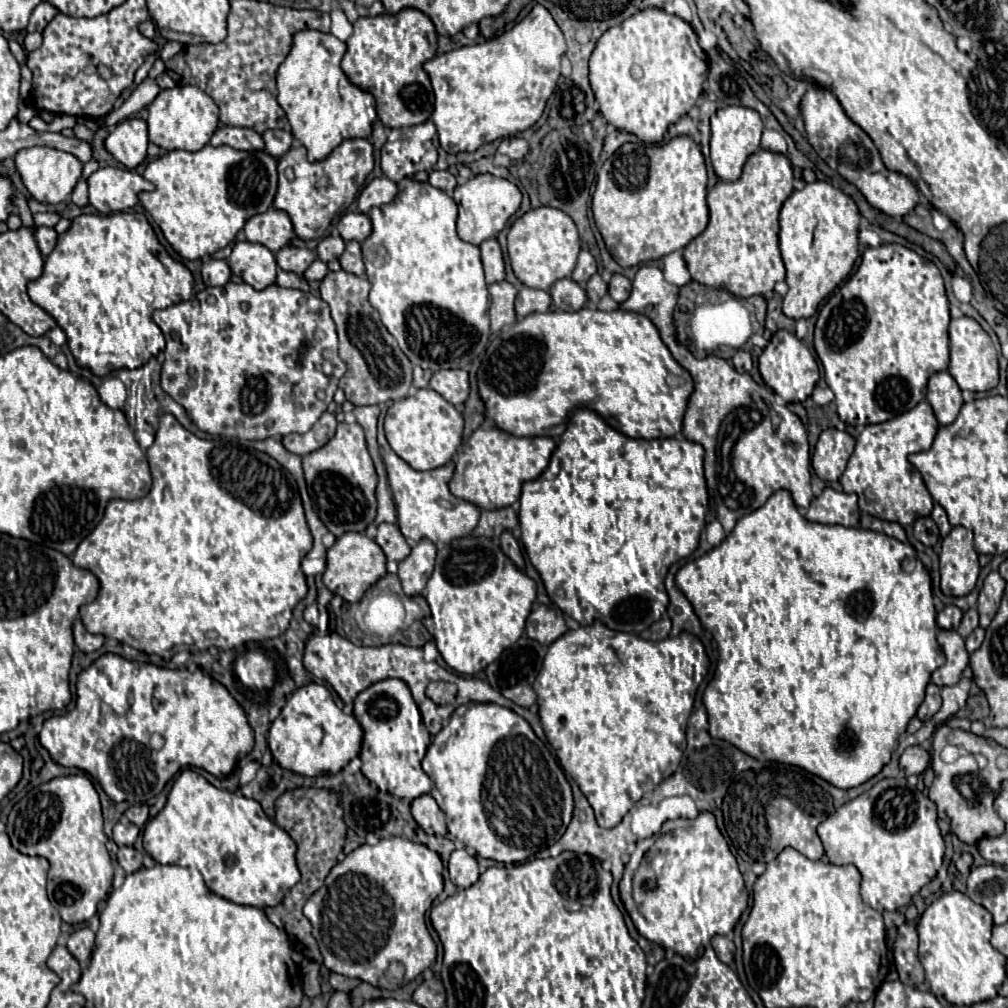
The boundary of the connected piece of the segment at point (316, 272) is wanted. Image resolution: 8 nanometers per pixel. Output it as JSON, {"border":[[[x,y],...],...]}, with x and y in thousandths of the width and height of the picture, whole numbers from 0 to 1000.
{"border":[[[312,258],[310,264],[302,270],[302,276],[304,278],[319,278],[323,272],[325,272],[325,264],[319,260],[319,258]]]}

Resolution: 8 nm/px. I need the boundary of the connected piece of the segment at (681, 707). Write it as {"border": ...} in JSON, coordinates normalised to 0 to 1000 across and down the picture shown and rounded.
{"border":[[[591,615],[587,621],[577,621],[573,625],[563,625],[558,633],[554,633],[552,637],[546,639],[544,649],[540,653],[538,665],[530,677],[530,685],[534,679],[534,692],[536,692],[536,714],[538,714],[538,722],[542,726],[544,736],[548,738],[548,742],[554,748],[554,754],[558,758],[558,762],[571,774],[571,778],[575,780],[577,788],[583,792],[585,800],[591,806],[591,815],[597,821],[609,821],[619,808],[635,794],[639,792],[643,786],[647,786],[655,776],[659,776],[663,770],[667,770],[675,758],[675,752],[679,748],[681,742],[681,714],[687,706],[687,698],[688,698],[688,690],[690,685],[694,681],[694,677],[698,675],[702,667],[702,651],[698,647],[696,637],[688,631],[688,629],[673,629],[669,633],[661,633],[657,637],[645,637],[639,635],[635,631],[629,629],[621,629],[621,627],[609,627],[603,621],[599,621],[595,615]]]}

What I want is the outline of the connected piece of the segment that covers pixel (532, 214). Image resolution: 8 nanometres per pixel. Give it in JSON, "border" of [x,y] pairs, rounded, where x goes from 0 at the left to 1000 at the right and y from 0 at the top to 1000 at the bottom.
{"border":[[[544,204],[528,206],[518,216],[514,216],[504,230],[504,254],[512,276],[526,284],[544,288],[552,278],[563,276],[569,270],[571,258],[575,250],[575,236],[571,222],[565,214],[558,212],[558,208],[550,208]]]}

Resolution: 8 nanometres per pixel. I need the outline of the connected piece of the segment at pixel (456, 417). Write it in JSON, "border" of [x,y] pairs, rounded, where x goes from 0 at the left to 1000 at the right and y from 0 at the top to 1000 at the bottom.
{"border":[[[423,385],[391,399],[381,417],[381,429],[389,446],[411,466],[431,466],[444,460],[456,444],[460,415],[437,391]]]}

